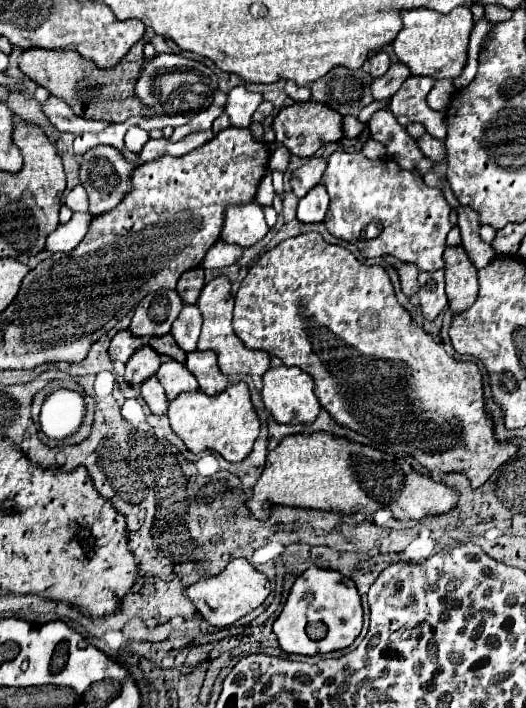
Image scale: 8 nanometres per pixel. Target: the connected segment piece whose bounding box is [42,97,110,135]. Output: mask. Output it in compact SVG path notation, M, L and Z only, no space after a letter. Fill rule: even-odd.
M50 97L46 101L46 105L42 105L46 117L50 119L50 123L58 129L58 131L68 131L74 135L82 135L82 133L100 133L102 129L106 129L110 123L100 123L100 121L86 121L78 115L72 113L72 109L60 101L58 97Z

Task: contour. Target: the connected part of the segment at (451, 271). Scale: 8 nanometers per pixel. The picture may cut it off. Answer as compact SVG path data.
M462 245L446 247L444 271L446 271L448 307L452 309L452 313L468 309L468 305L472 305L478 295L478 277L476 267Z

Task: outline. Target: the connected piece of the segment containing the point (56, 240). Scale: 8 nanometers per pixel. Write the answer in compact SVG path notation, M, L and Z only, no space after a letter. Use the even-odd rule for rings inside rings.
M74 213L72 219L66 225L58 225L56 231L52 231L48 235L46 251L50 251L50 253L72 251L84 239L84 235L88 233L90 221L92 221L90 213Z

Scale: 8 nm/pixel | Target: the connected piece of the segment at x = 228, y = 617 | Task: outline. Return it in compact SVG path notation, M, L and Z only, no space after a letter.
M234 559L226 565L226 569L220 575L214 577L204 577L198 583L190 585L184 595L192 599L192 603L196 605L198 613L214 627L228 627L232 625L236 619L244 617L246 613L254 611L258 605L262 605L266 601L266 597L270 595L272 587L268 577L254 569L246 559Z

